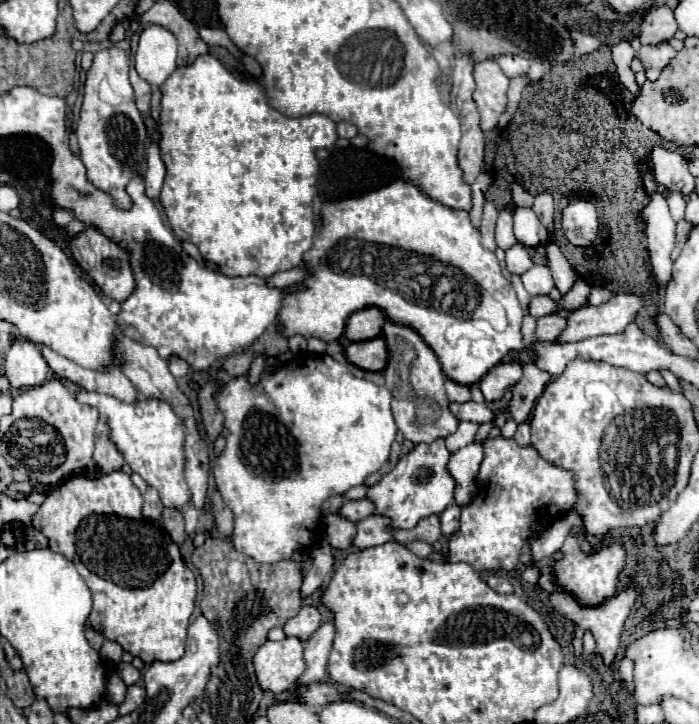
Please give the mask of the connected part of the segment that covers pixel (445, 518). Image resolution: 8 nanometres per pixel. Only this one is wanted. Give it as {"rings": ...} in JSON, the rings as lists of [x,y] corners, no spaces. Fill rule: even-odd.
{"rings":[[[451,504],[443,514],[441,514],[441,532],[445,536],[451,536],[459,530],[459,516],[461,516],[461,508],[457,504]]]}

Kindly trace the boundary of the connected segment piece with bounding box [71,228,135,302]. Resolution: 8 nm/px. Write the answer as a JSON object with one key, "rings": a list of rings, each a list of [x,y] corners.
{"rings":[[[85,228],[77,238],[71,240],[73,246],[73,256],[75,262],[91,276],[91,280],[101,288],[101,292],[117,302],[123,302],[135,288],[135,280],[133,280],[133,272],[129,266],[129,254],[125,250],[121,250],[115,242],[111,242],[109,238],[105,238],[101,232],[97,232],[95,228]]]}

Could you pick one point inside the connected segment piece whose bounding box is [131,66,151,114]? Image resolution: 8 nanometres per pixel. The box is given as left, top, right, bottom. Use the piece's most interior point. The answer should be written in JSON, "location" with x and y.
{"location":[142,90]}

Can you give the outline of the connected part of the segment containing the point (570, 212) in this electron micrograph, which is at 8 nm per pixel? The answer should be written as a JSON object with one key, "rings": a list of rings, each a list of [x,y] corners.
{"rings":[[[571,202],[563,210],[563,232],[573,246],[589,246],[599,234],[599,216],[593,202]]]}

